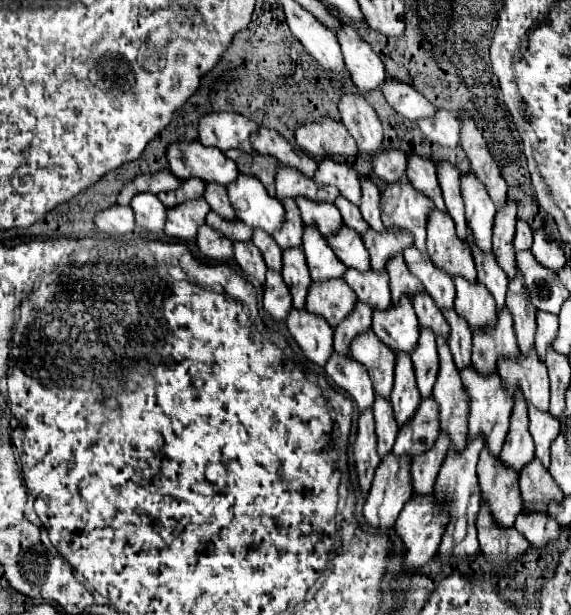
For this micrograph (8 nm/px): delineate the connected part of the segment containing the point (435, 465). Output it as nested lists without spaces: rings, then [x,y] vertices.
[[[439,433],[437,441],[433,443],[431,449],[425,453],[413,457],[411,463],[411,475],[413,475],[413,487],[419,493],[431,493],[437,473],[441,469],[441,461],[445,457],[445,451],[449,449],[449,437],[445,433]]]

